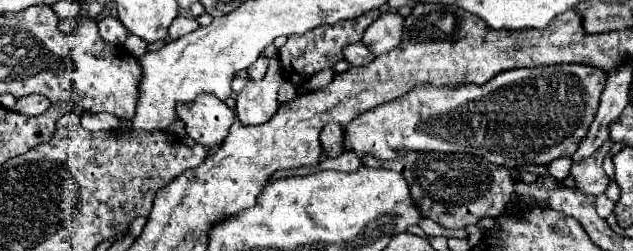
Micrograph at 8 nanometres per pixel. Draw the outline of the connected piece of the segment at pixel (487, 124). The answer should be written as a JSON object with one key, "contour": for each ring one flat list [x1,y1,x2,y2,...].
{"contour":[[554,64,554,66,538,66,538,68,516,68,516,70,506,70,506,72,496,74,486,84,460,84,460,86,420,84,412,88,408,94,404,94,402,98,376,106,356,116,350,124,346,124,344,126,344,152,354,152,358,158,364,158,370,154,376,160,396,160,396,158,406,156,408,152,466,152,466,154,484,156,486,160,498,166,508,164,508,170,516,170,526,164,548,164,550,160,556,160,560,156,572,156,576,152,576,148,588,134,588,128,596,116,596,104,600,104,600,92,604,90,604,84,606,84,606,74,600,68,594,68,590,64]]}

